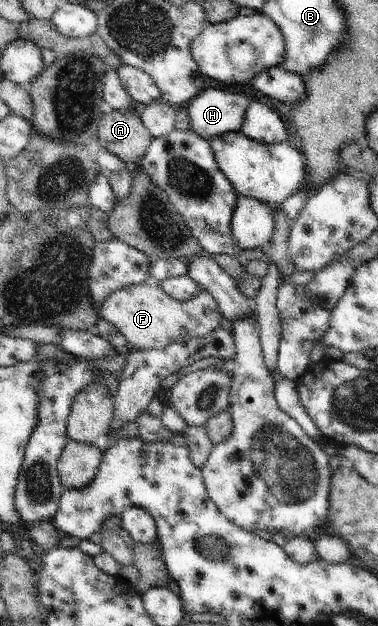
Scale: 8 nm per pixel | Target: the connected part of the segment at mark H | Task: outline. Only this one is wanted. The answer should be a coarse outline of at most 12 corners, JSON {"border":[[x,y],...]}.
{"border":[[207,87],[189,100],[190,130],[209,143],[238,132],[251,101]]}

